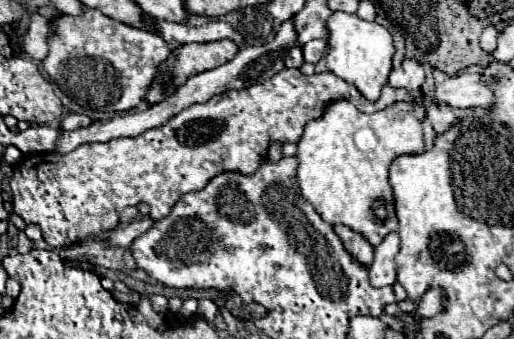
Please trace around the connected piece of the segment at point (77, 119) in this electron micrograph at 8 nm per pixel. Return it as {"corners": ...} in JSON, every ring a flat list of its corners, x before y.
{"corners":[[68,114,66,118,62,118,60,128,66,128,66,130,78,130,78,128,84,128,84,126,90,126,90,124,92,124,92,118,84,116,84,114]]}

